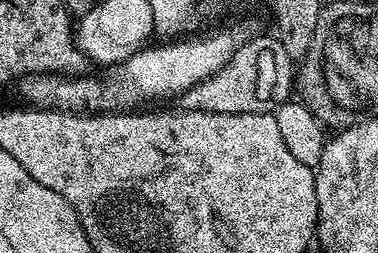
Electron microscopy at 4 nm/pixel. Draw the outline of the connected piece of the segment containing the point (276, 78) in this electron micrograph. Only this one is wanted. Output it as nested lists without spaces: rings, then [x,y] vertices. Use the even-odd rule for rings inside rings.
[[[255,34],[212,77],[192,85],[192,89],[183,91],[180,96],[180,107],[184,111],[207,111],[208,113],[273,113],[278,106],[291,98],[296,87],[296,63],[288,57],[287,50],[273,34]]]

